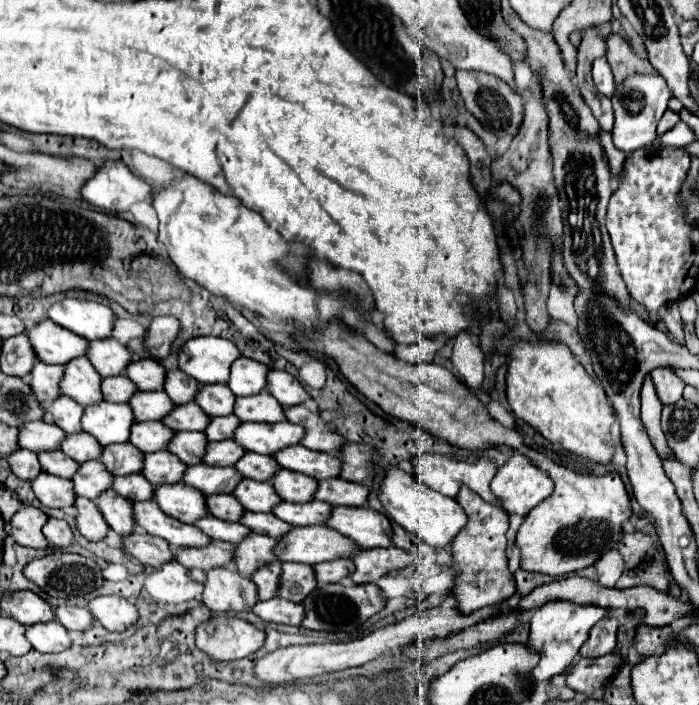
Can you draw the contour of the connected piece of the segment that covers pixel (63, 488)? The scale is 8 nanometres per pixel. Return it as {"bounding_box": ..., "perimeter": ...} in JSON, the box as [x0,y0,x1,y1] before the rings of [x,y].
{"bounding_box":[31,472,75,508],"perimeter":[[[41,472],[31,480],[31,488],[37,496],[37,500],[47,508],[67,508],[73,506],[75,492],[71,480]]]}

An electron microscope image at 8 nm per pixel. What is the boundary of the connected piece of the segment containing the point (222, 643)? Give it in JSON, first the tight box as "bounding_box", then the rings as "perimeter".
{"bounding_box":[195,614,265,662],"perimeter":[[[229,614],[213,616],[207,622],[201,622],[195,630],[197,648],[209,658],[221,662],[245,658],[257,652],[263,646],[263,642],[265,632]]]}

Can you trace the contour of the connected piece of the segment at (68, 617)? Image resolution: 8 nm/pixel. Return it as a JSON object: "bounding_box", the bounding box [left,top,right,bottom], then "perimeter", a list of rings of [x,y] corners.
{"bounding_box":[55,606,93,630],"perimeter":[[[57,606],[55,608],[55,618],[67,630],[85,630],[93,620],[93,616],[87,608],[77,608],[77,606]]]}

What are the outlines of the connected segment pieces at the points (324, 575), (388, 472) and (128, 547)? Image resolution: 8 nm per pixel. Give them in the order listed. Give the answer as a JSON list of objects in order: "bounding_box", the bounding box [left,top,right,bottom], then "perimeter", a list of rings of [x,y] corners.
[{"bounding_box":[313,558,353,584],"perimeter":[[[337,558],[329,562],[319,562],[313,566],[313,570],[321,584],[333,584],[345,580],[345,576],[353,572],[353,562],[349,558]]]},{"bounding_box":[377,466,467,548],"perimeter":[[[399,466],[385,468],[385,476],[377,496],[391,520],[395,520],[405,530],[421,536],[429,546],[447,548],[449,540],[453,540],[453,536],[467,524],[463,508],[453,498],[441,496],[439,492],[427,488],[425,484],[421,484],[421,480],[417,480],[417,476],[403,472]]]},{"bounding_box":[121,532,173,568],"perimeter":[[[133,532],[133,534],[125,536],[121,542],[123,542],[123,548],[125,548],[127,556],[139,560],[143,566],[157,568],[157,566],[173,560],[171,546],[161,538]]]}]

